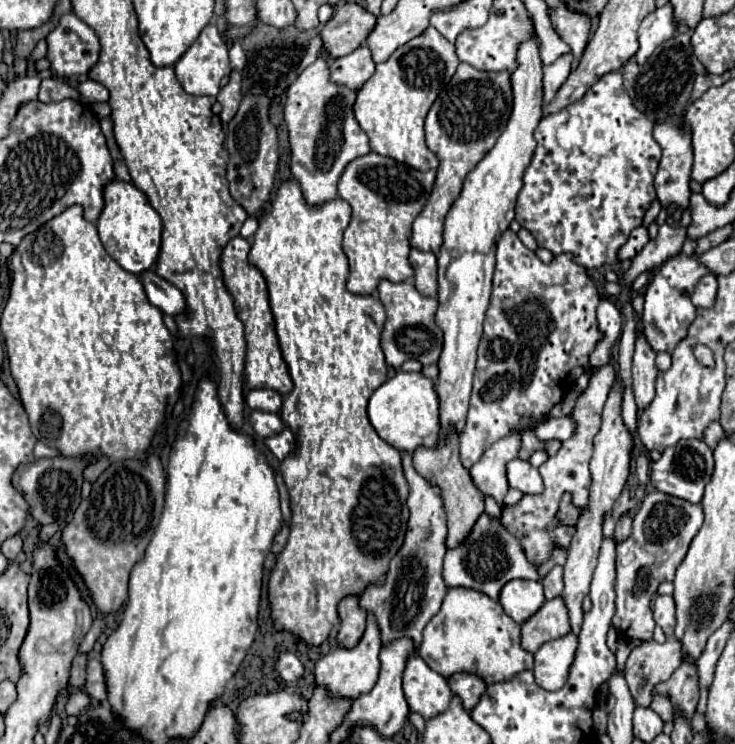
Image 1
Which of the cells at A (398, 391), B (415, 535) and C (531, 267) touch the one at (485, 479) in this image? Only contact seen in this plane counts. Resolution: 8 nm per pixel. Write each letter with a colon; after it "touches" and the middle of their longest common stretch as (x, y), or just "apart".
A: apart
B: apart
C: touches (493, 444)

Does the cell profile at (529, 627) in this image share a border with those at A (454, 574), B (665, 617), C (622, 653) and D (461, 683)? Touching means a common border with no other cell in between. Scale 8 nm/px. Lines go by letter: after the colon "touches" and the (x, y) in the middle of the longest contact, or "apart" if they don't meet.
A: apart
B: apart
C: apart
D: apart

